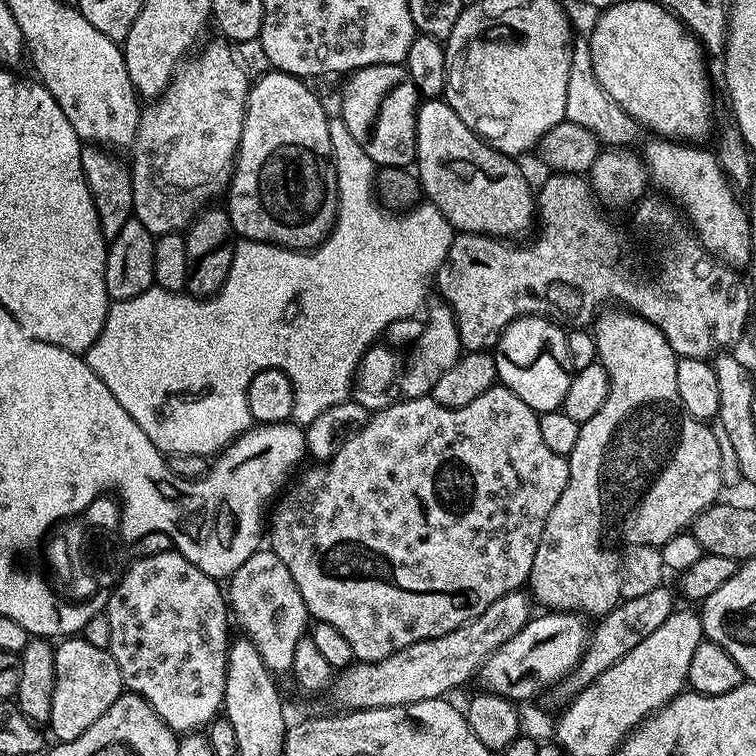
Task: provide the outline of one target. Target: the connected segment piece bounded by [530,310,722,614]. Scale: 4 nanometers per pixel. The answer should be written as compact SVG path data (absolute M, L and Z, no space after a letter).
M627 310L619 311L620 312L612 312L609 314L609 316L601 315L599 319L595 321L594 335L596 338L596 355L598 357L599 363L603 364L604 368L608 371L608 379L610 383L608 388L608 397L602 406L602 410L598 410L598 414L594 414L594 418L590 418L585 424L581 424L580 426L578 442L574 446L574 450L566 458L568 462L568 481L566 482L566 490L562 490L562 498L558 498L558 502L554 502L554 510L550 510L550 518L546 518L546 526L542 530L542 538L538 542L536 553L534 554L534 566L532 567L532 575L530 580L533 586L535 584L535 586L538 588L538 592L541 596L540 600L545 604L543 607L548 610L574 610L586 608L590 612L597 612L597 614L603 614L612 611L614 607L613 601L611 602L612 596L614 596L614 598L620 596L620 577L618 573L622 568L621 553L616 553L616 548L612 544L618 543L619 540L625 540L625 542L629 544L627 547L632 550L636 548L659 548L660 545L665 544L666 542L670 542L670 538L674 538L680 532L691 529L696 520L696 516L699 515L700 512L707 510L707 508L711 507L712 504L717 503L719 496L716 495L718 495L719 492L722 492L717 439L714 438L711 427L709 427L709 425L703 420L695 420L695 418L693 418L689 412L684 410L684 407L682 406L682 398L678 398L678 382L676 381L676 361L678 357L676 355L676 351L672 349L670 342L666 342L666 338L662 334L662 330L658 330L658 326L654 326L649 320L643 320L641 316L635 315Z

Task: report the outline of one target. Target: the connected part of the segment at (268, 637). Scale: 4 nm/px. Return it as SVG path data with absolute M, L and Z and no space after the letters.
M258 550L238 566L227 584L226 598L231 611L232 608L236 611L244 627L243 635L252 641L268 671L291 673L294 650L298 650L298 642L306 634L310 617L302 594L298 594L298 586L294 586L294 578L290 578L290 570L286 570L286 562L274 551Z

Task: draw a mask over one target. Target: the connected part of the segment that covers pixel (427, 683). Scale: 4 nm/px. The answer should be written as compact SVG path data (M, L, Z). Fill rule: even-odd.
M517 590L502 594L498 602L486 606L486 610L482 610L482 614L478 614L478 618L474 618L469 624L458 626L458 630L450 630L450 634L416 642L414 646L395 652L393 656L380 660L377 664L353 663L346 672L347 707L352 710L381 708L447 697L451 688L466 683L475 672L477 675L485 662L533 619L532 600L526 593L527 591Z

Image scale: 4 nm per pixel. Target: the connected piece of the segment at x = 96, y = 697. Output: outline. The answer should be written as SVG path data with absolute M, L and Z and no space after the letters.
M64 638L55 645L52 662L54 664L54 684L47 727L52 728L57 741L73 740L85 730L90 730L114 702L125 691L124 679L107 648L90 646L83 638Z

